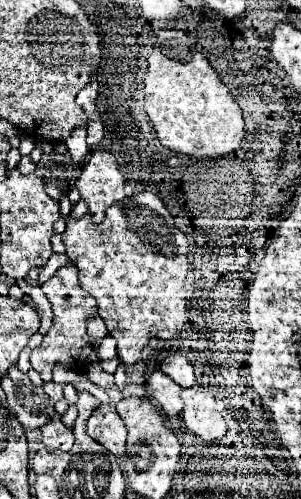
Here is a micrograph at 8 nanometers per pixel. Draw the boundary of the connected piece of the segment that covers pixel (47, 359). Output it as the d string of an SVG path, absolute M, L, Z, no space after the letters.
M67 264L63 268L59 268L53 278L41 286L41 290L45 292L47 300L53 306L53 326L49 328L49 332L45 334L41 346L37 346L30 356L30 363L43 378L44 382L52 381L53 368L57 364L71 368L71 370L83 370L89 354L91 354L91 340L87 336L87 320L97 316L97 304L95 300L89 296L89 292L85 292L79 286L77 280L77 268L75 264Z

